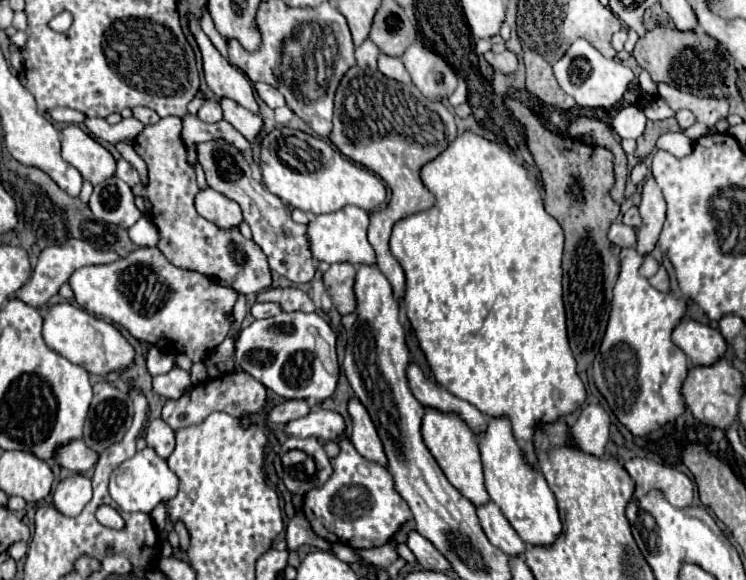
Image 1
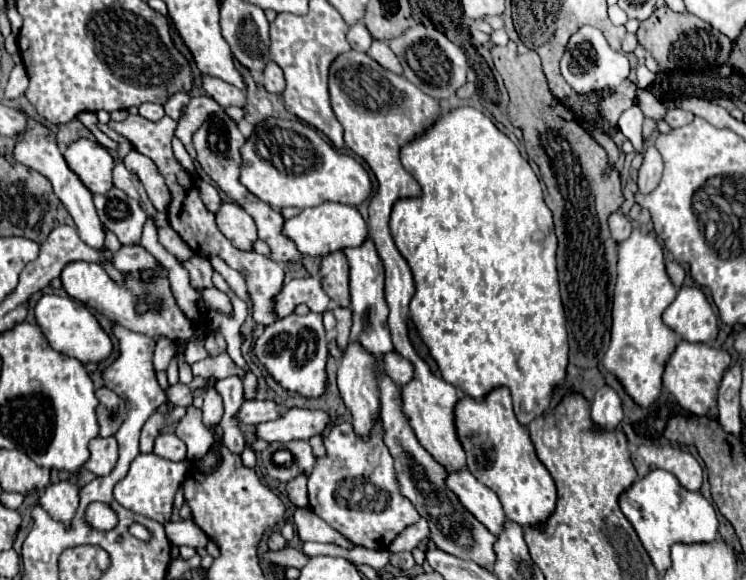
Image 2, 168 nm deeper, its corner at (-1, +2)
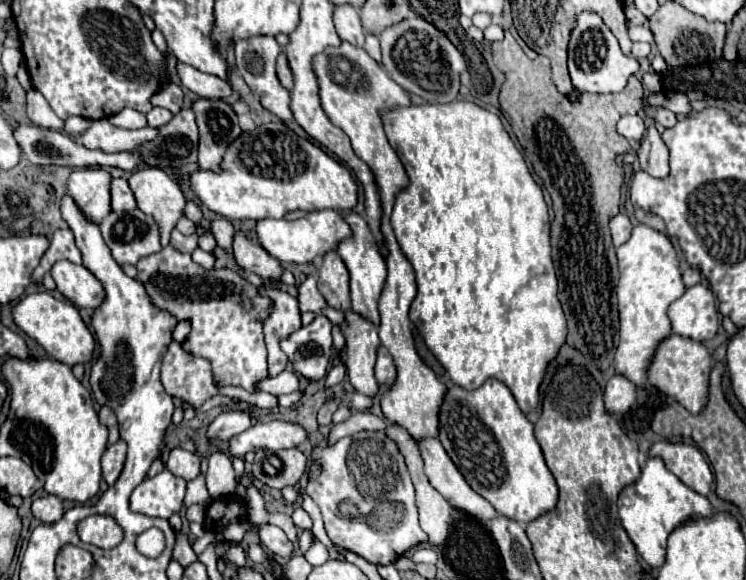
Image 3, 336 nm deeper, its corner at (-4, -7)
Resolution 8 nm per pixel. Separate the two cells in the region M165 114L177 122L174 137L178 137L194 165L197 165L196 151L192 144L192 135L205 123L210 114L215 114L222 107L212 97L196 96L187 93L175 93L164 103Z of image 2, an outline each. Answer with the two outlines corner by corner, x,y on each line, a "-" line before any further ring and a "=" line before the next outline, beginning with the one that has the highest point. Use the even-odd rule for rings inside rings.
175,93
164,103
165,114
174,121
179,121
182,114
186,113
186,106
189,106
193,95
187,93
=
208,94
205,96
193,95
189,106
186,106
186,113
182,114
181,119
177,122
174,137
178,137
183,143
194,165
197,165
198,161
196,161
196,151
192,144
192,135
205,123
210,114
215,114
218,110
222,110
222,107

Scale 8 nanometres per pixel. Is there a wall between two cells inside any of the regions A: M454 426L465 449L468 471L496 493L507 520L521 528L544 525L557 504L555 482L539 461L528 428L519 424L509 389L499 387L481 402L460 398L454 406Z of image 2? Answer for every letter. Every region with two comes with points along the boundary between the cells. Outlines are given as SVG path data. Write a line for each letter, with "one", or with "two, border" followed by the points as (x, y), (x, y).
A: one

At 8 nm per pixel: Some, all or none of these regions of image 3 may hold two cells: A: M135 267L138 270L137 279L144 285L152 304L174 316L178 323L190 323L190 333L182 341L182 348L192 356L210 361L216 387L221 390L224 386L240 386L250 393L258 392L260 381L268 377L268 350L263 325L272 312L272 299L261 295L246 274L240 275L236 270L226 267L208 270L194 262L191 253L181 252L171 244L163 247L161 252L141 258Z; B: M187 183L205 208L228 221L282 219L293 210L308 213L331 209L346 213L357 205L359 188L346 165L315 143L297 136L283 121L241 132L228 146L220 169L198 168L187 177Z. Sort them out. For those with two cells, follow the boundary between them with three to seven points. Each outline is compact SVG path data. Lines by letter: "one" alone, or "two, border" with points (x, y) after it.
A: one
B: one

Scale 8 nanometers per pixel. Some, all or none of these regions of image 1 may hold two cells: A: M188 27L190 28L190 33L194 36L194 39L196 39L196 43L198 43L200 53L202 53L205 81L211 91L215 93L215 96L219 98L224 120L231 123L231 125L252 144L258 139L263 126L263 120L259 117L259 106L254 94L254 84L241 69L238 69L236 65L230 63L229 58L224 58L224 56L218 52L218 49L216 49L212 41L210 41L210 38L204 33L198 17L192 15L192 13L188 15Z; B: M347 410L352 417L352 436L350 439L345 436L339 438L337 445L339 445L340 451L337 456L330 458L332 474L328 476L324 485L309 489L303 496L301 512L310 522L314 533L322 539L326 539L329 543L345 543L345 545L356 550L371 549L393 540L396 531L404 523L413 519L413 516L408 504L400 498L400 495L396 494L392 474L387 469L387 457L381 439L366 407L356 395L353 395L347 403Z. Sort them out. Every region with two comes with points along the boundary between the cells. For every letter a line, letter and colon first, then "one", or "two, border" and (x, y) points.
A: two, border (219, 98), (226, 95), (258, 114)
B: two, border (350, 439), (351, 444), (365, 458), (386, 466)

